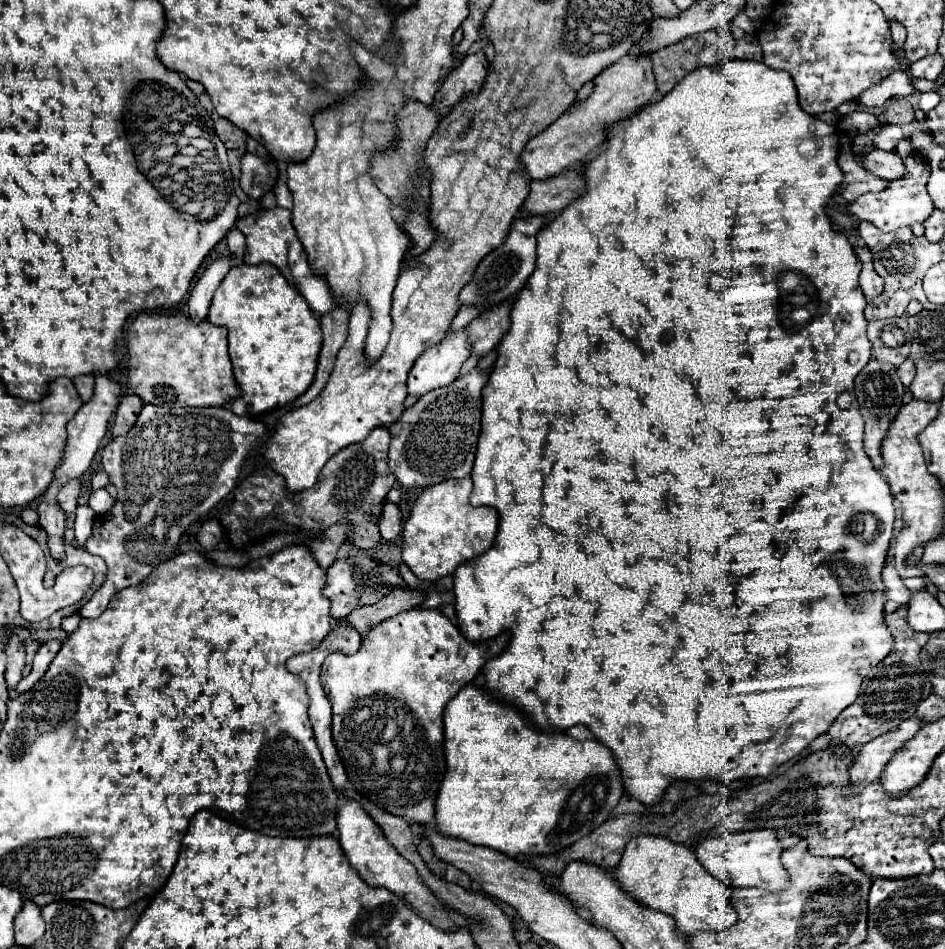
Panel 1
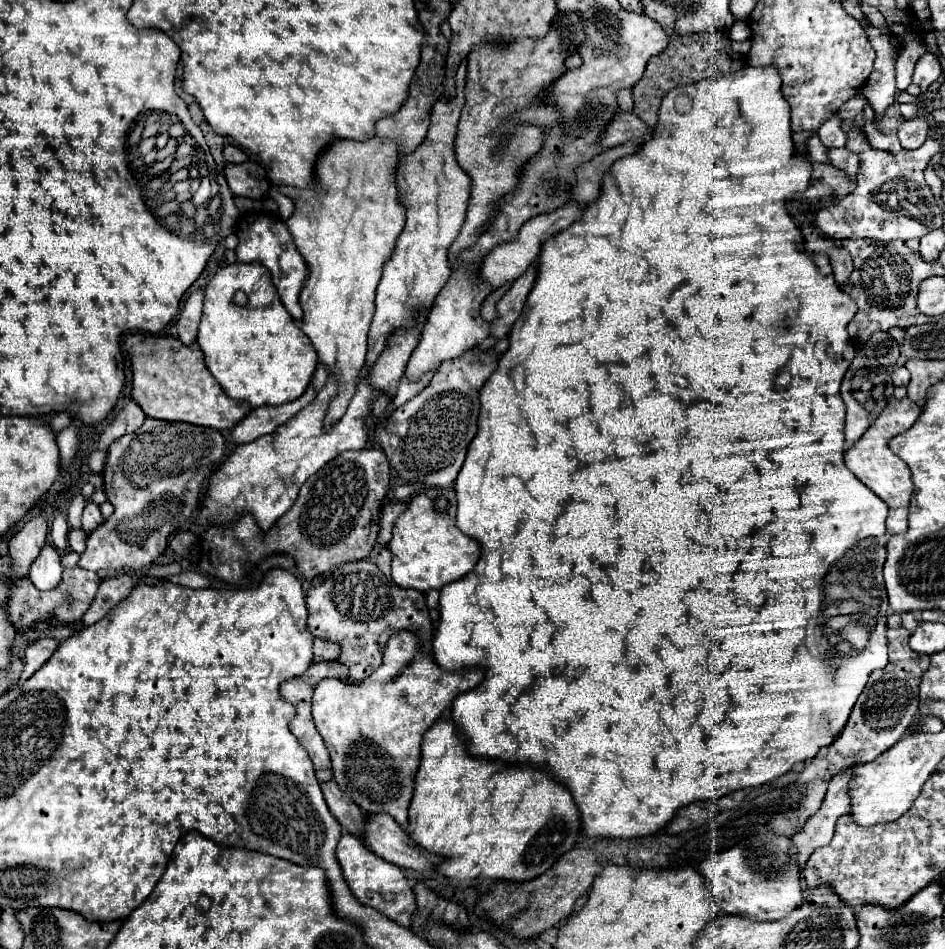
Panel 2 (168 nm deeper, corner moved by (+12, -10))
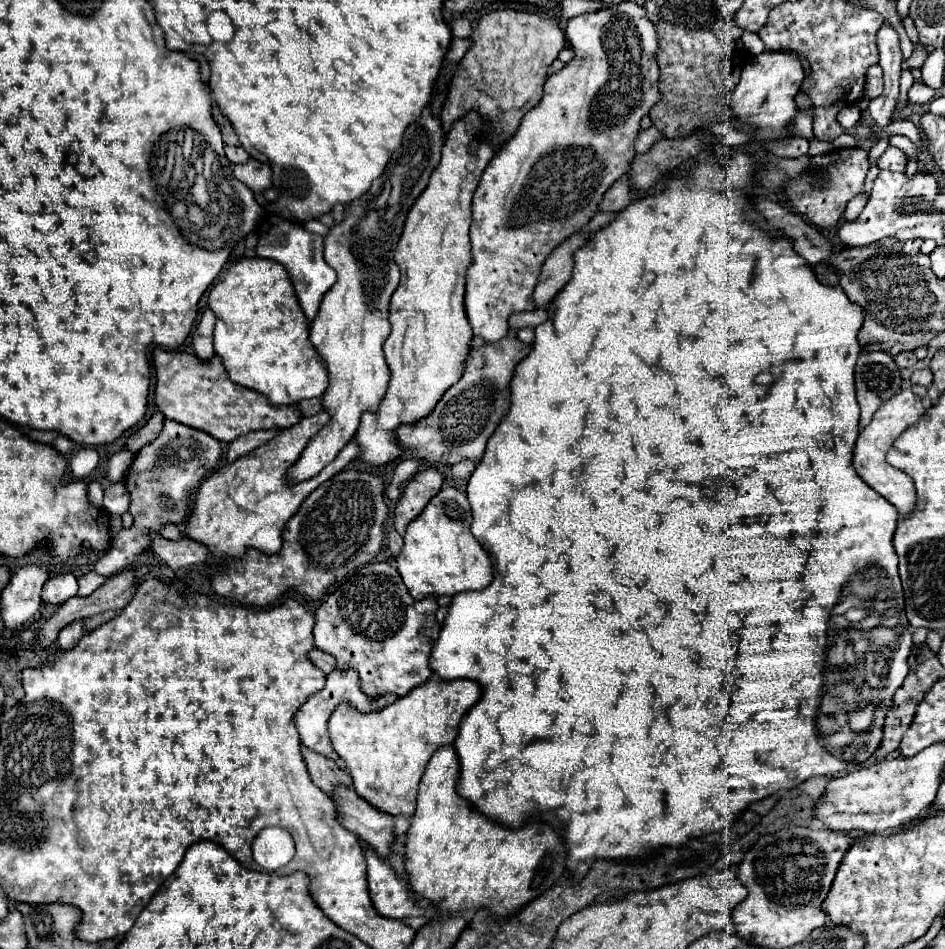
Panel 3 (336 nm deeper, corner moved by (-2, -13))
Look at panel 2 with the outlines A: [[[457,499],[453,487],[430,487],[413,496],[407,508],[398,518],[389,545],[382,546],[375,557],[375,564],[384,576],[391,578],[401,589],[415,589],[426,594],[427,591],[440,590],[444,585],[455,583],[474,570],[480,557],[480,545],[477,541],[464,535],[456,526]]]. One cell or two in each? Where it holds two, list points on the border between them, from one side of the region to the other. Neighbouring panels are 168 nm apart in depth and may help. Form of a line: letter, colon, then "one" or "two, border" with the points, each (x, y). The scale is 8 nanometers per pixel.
A: two, border (388, 546), (390, 552), (389, 575), (391, 577)

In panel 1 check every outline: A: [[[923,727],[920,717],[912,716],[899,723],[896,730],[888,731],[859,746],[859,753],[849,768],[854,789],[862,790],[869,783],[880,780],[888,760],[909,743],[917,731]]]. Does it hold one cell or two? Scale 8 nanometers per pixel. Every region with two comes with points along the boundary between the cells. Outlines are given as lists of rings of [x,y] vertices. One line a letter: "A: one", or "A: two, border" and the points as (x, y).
A: one

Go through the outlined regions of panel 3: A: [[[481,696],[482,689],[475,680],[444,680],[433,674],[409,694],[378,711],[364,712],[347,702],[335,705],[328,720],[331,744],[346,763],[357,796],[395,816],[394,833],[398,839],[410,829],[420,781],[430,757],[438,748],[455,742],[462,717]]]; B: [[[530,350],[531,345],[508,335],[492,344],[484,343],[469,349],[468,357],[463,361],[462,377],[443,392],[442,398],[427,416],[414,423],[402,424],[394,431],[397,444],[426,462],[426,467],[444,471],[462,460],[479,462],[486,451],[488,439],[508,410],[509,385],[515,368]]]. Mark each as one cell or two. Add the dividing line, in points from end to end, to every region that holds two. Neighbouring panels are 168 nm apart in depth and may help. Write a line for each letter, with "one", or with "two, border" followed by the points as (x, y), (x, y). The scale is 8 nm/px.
A: one
B: one

